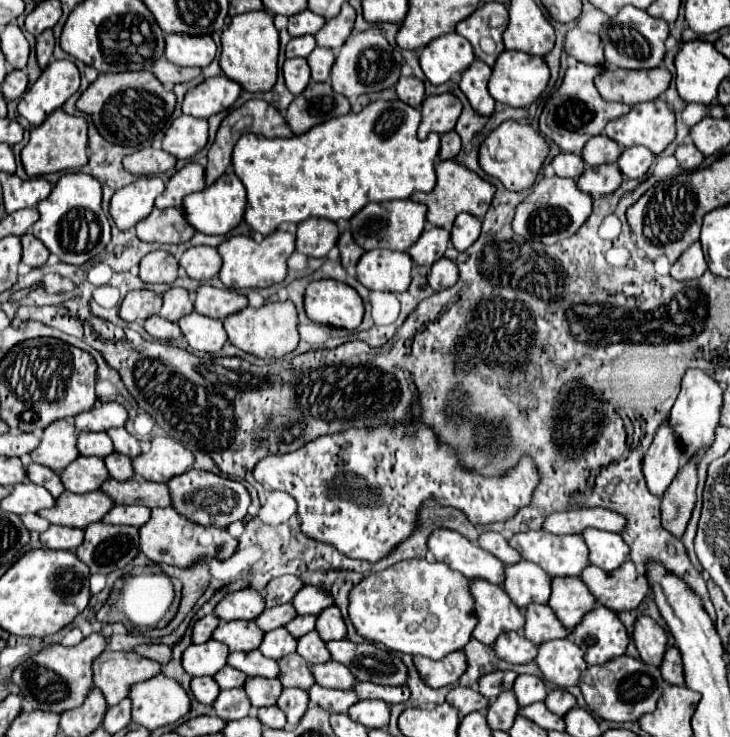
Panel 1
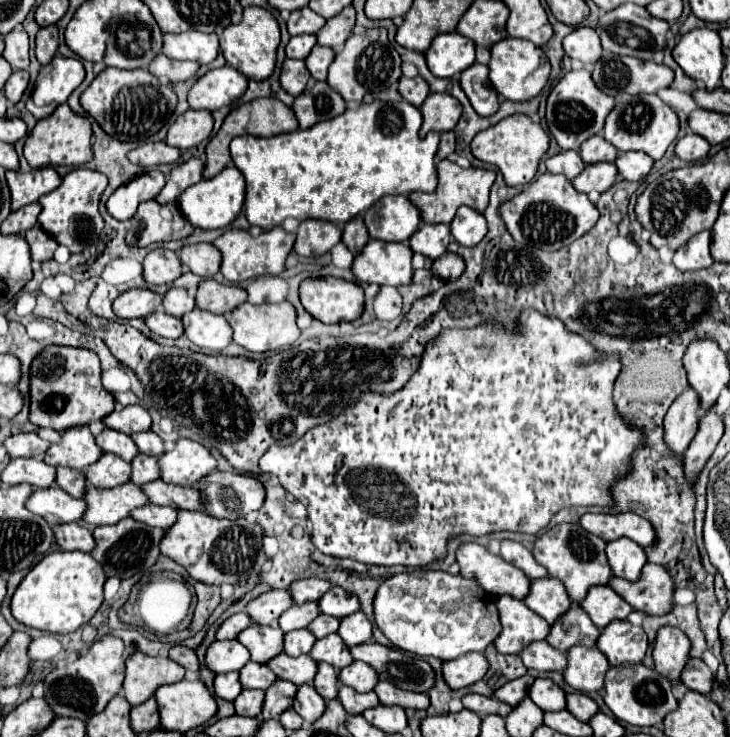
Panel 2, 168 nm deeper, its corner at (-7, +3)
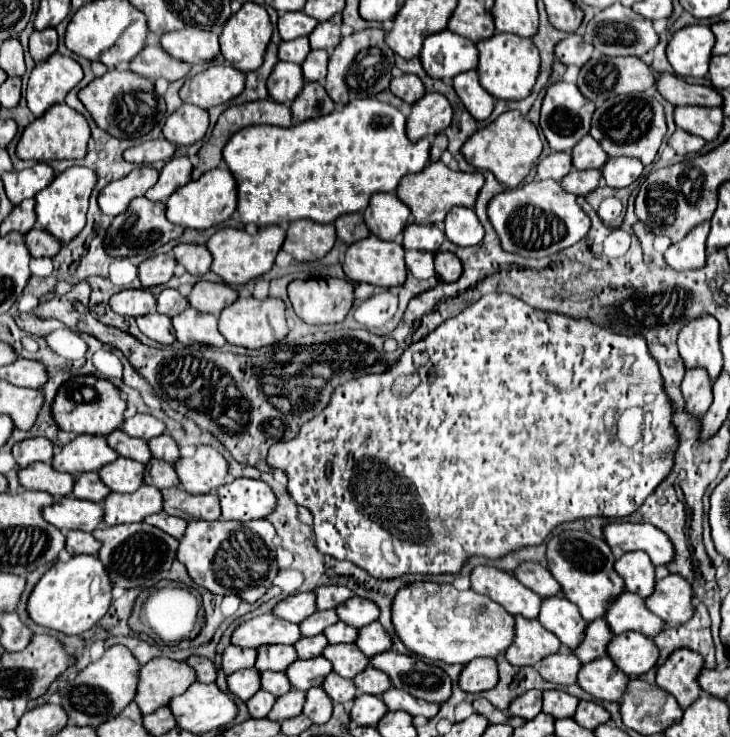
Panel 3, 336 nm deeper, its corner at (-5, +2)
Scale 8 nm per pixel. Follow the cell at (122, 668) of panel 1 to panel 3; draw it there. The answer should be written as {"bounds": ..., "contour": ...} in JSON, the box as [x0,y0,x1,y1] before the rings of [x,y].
{"bounds":[134,657,194,713],"contour":[[[154,657],[146,665],[140,667],[140,683],[136,687],[134,703],[140,711],[152,713],[160,705],[168,705],[174,695],[184,693],[194,681],[194,669],[190,669],[184,661],[174,661],[166,657]]]}

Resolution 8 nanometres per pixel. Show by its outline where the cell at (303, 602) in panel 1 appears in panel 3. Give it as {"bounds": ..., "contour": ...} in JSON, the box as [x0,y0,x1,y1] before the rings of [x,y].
{"bounds":[336,597,378,629],"contour":[[[350,597],[346,603],[340,603],[336,607],[336,613],[338,613],[340,621],[344,621],[346,625],[352,625],[356,629],[378,619],[376,603],[362,599],[362,597]]]}

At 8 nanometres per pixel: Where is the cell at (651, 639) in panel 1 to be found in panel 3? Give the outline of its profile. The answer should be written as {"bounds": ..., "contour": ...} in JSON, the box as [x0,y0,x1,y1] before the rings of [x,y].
{"bounds":[656,649,702,709],"contour":[[[676,649],[656,671],[656,685],[676,697],[682,709],[690,707],[700,695],[696,677],[702,669],[702,657],[690,649]]]}

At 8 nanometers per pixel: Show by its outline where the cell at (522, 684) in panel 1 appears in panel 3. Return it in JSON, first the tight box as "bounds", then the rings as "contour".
{"bounds":[542,689,578,719],"contour":[[[552,689],[552,691],[544,691],[542,693],[542,699],[544,699],[544,705],[542,705],[542,711],[552,715],[554,719],[562,719],[562,717],[572,717],[574,711],[576,711],[576,705],[578,705],[578,699],[568,695],[566,691],[560,691],[560,689]]]}

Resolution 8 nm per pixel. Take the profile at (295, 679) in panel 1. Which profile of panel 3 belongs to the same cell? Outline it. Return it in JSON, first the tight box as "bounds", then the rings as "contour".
{"bounds":[322,671,356,703],"contour":[[[334,671],[328,673],[328,677],[322,683],[322,689],[336,703],[348,703],[348,701],[352,701],[356,697],[356,687],[354,687],[352,679],[344,679]]]}

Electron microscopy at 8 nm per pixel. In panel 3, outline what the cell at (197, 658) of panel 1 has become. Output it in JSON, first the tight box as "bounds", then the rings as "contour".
{"bounds":[222,645,256,675],"contour":[[[228,645],[222,653],[222,669],[226,675],[240,669],[250,669],[254,667],[254,661],[256,661],[256,649],[240,649],[236,645]]]}

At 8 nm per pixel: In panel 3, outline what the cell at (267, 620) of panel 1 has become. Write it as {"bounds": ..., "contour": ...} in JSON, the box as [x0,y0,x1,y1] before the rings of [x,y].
{"bounds":[300,609,338,637],"contour":[[[334,609],[316,611],[316,613],[312,613],[312,617],[308,617],[308,621],[300,623],[300,633],[302,633],[302,637],[312,637],[312,635],[322,633],[326,627],[330,627],[336,621],[338,621],[338,615]]]}

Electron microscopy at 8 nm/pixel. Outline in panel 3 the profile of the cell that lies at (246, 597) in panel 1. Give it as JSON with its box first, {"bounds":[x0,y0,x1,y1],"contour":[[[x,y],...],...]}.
{"bounds":[272,593,316,623],"contour":[[[294,593],[290,597],[284,597],[280,603],[276,603],[276,607],[272,609],[272,613],[280,619],[292,621],[292,623],[300,623],[304,621],[308,615],[312,615],[316,611],[316,601],[314,601],[314,593]]]}

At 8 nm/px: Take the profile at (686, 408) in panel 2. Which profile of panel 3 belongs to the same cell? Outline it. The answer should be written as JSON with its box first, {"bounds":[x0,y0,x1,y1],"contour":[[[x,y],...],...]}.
{"bounds":[682,369,712,419],"contour":[[[690,369],[682,381],[682,395],[686,401],[686,413],[700,419],[712,403],[712,381],[704,369]]]}

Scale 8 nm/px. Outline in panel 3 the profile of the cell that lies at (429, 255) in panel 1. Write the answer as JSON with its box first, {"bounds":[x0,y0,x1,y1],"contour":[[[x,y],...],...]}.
{"bounds":[404,223,444,253],"contour":[[[410,223],[404,229],[404,249],[432,251],[436,253],[444,243],[444,233],[436,225],[418,225]]]}

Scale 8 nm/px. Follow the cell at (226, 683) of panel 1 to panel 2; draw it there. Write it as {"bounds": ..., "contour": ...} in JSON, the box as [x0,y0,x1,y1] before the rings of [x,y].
{"bounds":[240,662,278,690],"contour":[[[248,662],[240,670],[240,676],[244,688],[260,688],[260,690],[268,690],[278,680],[278,676],[268,666],[256,662]]]}

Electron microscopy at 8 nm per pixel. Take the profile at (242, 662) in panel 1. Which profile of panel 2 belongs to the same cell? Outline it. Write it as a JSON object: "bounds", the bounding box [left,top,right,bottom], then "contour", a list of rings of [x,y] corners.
{"bounds":[268,654,318,686],"contour":[[[282,654],[282,656],[276,656],[274,660],[270,660],[268,668],[278,678],[294,682],[296,686],[302,686],[302,684],[308,684],[308,682],[314,680],[314,676],[318,672],[318,662],[312,660],[310,656],[292,658],[288,654]]]}

